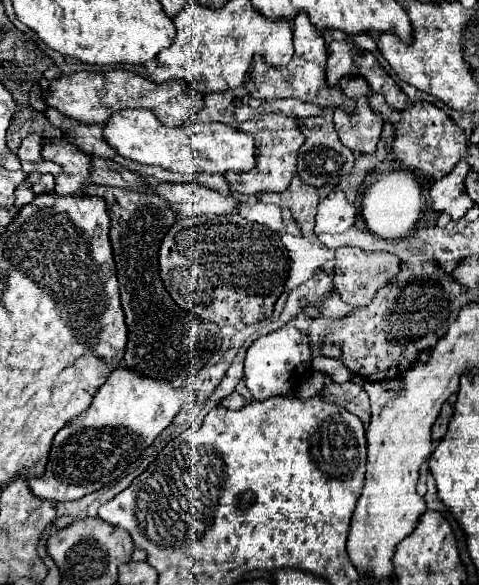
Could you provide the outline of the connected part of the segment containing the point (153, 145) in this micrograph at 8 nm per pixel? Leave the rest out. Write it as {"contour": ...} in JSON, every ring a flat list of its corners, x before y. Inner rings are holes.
{"contour":[[120,110,112,114,104,128,106,142,124,158,168,168,172,172,198,176,198,174,248,172,256,162,256,146,250,134,222,124,222,122,196,122,190,126,166,126,158,122,152,110]]}

